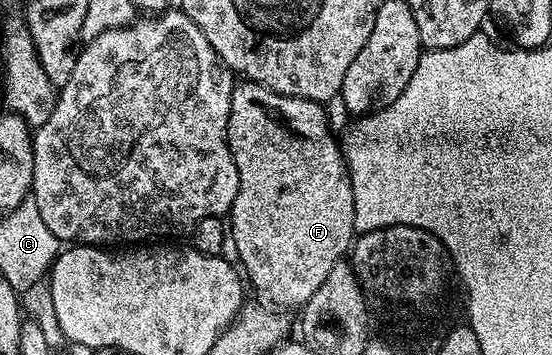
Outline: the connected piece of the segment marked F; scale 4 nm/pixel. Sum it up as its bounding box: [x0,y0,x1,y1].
[228,81,357,309]

